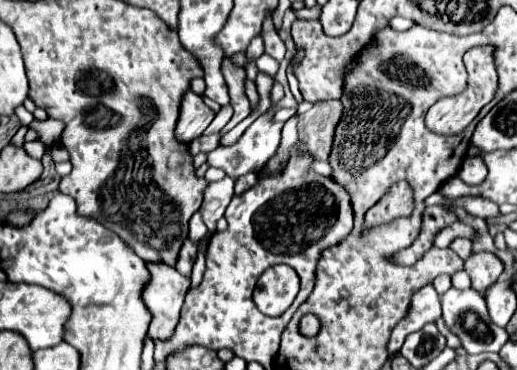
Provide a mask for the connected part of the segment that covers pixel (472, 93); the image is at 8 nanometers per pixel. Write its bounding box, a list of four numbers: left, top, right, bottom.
[425,45,497,135]

